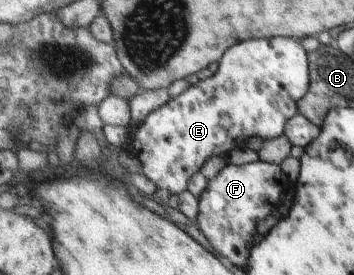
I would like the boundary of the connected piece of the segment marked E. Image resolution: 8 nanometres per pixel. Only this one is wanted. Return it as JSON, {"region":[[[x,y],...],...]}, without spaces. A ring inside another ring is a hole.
{"region":[[[278,37],[278,39],[252,39],[252,41],[244,41],[238,43],[236,47],[232,47],[232,51],[228,51],[228,55],[224,55],[224,59],[220,62],[218,71],[206,80],[200,80],[197,84],[190,86],[178,97],[170,99],[165,105],[157,108],[149,113],[148,121],[162,121],[162,135],[170,137],[170,141],[174,143],[174,191],[171,194],[182,194],[195,174],[200,172],[200,168],[204,165],[207,159],[219,155],[225,157],[229,151],[234,148],[247,147],[246,144],[250,137],[262,137],[265,140],[271,140],[280,137],[284,134],[287,122],[294,118],[299,113],[297,108],[298,100],[306,95],[310,79],[308,79],[308,58],[304,47],[296,41],[296,39],[286,39],[286,37]]]}

